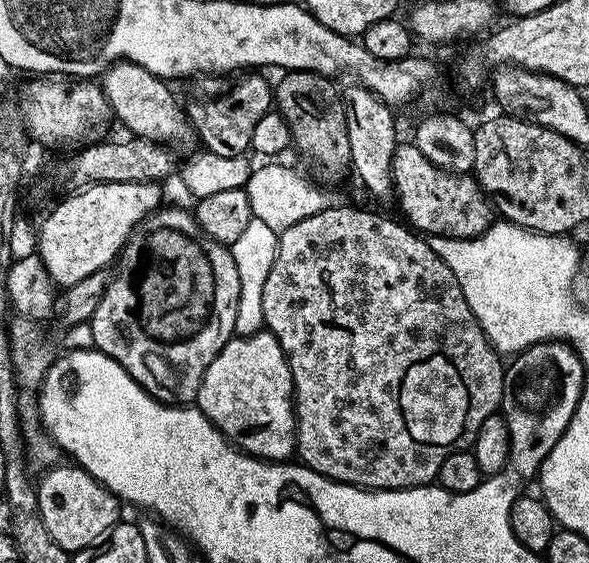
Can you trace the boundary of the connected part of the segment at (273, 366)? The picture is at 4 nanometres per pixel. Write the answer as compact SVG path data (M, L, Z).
M267 330L250 336L234 335L225 343L203 374L195 404L231 444L236 444L250 456L285 462L296 453L293 375L283 354L283 346L279 346Z

